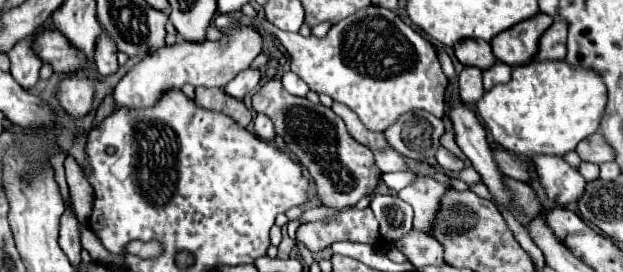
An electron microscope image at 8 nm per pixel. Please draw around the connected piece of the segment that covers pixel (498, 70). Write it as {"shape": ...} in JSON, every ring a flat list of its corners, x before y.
{"shape":[[498,61,492,69,484,71,484,89,490,91,494,85,510,81,510,73,512,73,512,67,506,65,506,63,500,63,500,61]]}

